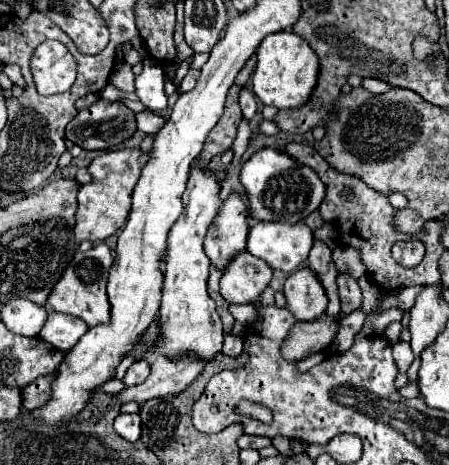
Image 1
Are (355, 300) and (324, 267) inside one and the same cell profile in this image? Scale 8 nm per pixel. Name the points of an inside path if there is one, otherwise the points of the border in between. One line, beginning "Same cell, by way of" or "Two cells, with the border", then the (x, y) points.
Two cells, with the border (339, 274), (339, 276), (337, 277), (337, 289), (338, 296), (340, 299), (341, 315)

